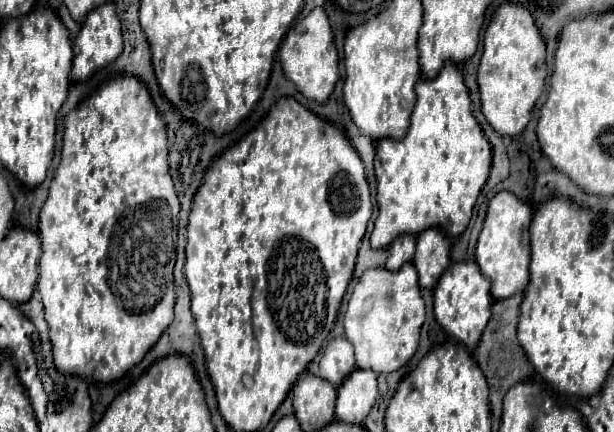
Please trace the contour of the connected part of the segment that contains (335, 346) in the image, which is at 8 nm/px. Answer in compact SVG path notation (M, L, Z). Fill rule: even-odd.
M345 337L331 339L327 349L323 351L319 375L329 379L329 383L333 385L341 385L341 379L345 379L345 375L349 375L349 371L353 369L355 369L355 359L349 341Z

